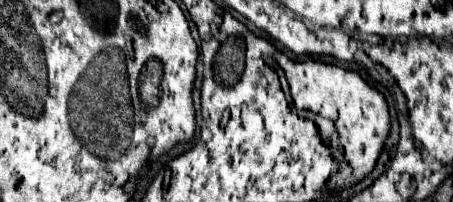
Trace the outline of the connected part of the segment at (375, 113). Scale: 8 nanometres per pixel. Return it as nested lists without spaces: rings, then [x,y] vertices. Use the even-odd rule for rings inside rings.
[[[281,51],[273,53],[273,61],[283,69],[297,109],[309,110],[335,121],[335,127],[343,139],[345,161],[353,163],[353,175],[361,175],[363,179],[375,167],[389,133],[389,113],[383,95],[369,87],[360,74],[337,65],[319,61],[293,63]]]

